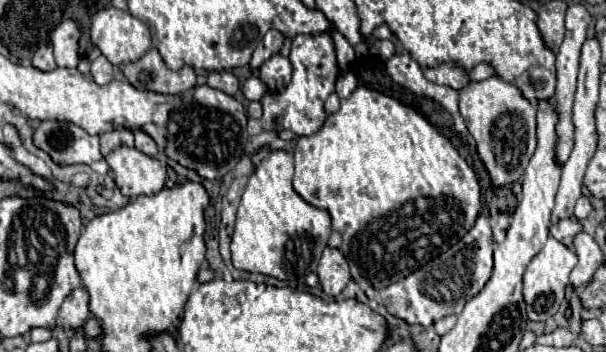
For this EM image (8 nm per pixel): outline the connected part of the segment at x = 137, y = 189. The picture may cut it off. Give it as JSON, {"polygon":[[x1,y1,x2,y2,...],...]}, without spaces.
{"polygon":[[120,145,104,157,112,169,114,181,122,195,154,195,166,183,166,167,158,159,144,155,136,147]]}

